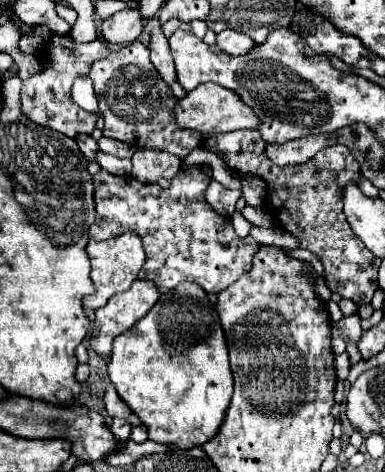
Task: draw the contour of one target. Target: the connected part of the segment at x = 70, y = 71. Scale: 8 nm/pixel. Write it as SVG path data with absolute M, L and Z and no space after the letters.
M51 33L45 51L47 51L47 59L41 63L41 71L23 83L21 89L23 115L37 125L55 129L69 137L75 137L79 133L91 135L91 131L95 129L95 115L83 111L71 99L71 85L79 75L87 77L91 63L95 59L103 59L105 55L109 55L109 47L105 47L105 43L101 43L99 39L91 43L75 43L69 35Z

